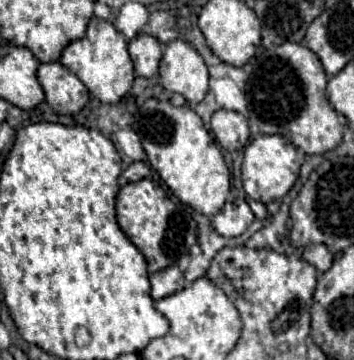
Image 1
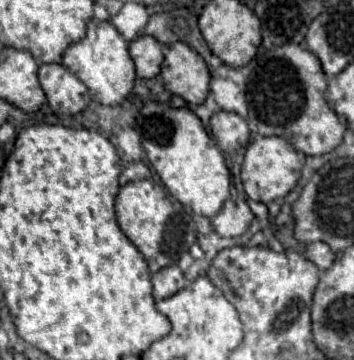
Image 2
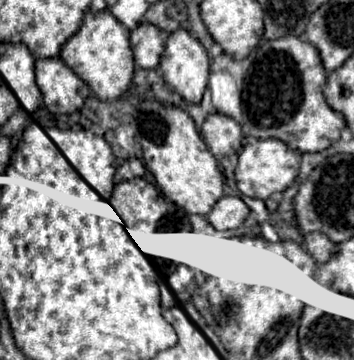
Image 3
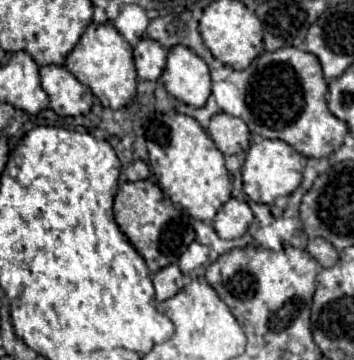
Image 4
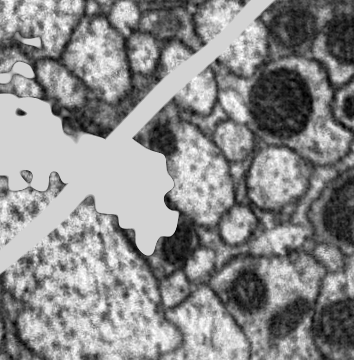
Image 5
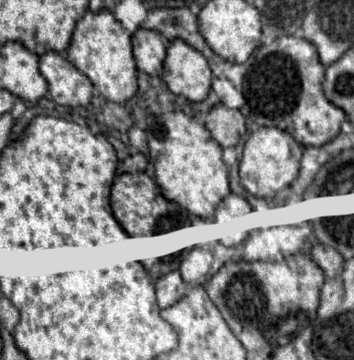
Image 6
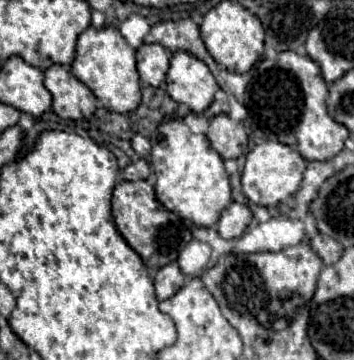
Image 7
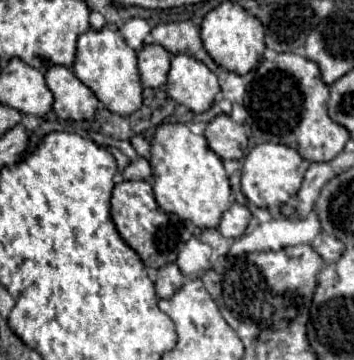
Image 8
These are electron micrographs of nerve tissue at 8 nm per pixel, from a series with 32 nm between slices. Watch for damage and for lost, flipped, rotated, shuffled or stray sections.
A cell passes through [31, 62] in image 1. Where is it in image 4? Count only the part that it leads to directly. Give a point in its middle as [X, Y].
[16, 80]

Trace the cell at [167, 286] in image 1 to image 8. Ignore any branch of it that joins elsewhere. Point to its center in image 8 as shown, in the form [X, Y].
[170, 280]

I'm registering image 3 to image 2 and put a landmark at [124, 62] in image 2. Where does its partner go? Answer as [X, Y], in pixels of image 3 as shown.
[122, 51]

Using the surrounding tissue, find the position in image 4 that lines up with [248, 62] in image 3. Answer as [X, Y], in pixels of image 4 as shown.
[248, 71]

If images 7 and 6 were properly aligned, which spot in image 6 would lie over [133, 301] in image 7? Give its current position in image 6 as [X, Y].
[134, 308]

